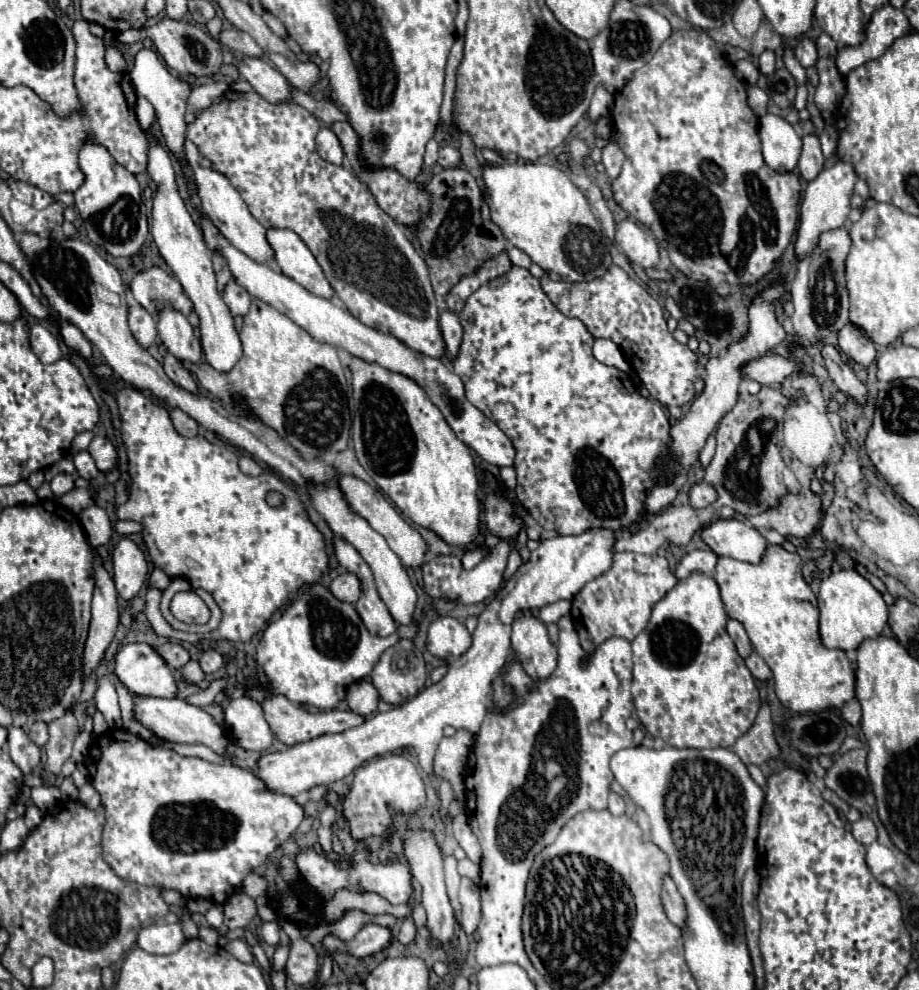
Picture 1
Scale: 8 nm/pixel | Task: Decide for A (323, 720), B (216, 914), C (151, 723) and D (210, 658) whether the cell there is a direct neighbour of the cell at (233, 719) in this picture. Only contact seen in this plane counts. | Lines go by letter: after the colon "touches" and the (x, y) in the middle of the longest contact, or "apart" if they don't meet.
A: touches (266, 720)
B: apart
C: touches (228, 731)
D: apart

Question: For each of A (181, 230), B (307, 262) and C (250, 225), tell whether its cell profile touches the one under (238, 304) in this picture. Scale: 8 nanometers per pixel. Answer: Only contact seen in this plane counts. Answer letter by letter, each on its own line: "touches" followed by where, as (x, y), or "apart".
A: touches (226, 305)
B: apart
C: apart

